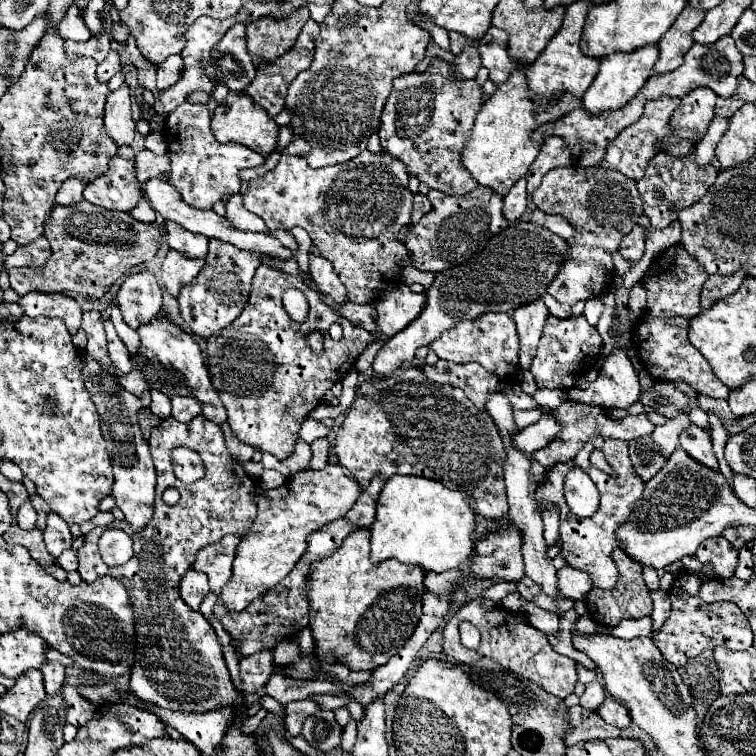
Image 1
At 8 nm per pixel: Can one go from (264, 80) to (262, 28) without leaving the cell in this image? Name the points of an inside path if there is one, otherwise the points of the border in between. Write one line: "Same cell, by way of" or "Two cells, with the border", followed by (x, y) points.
Two cells, with the border (256, 66), (263, 65), (266, 62), (275, 62), (279, 57), (282, 57), (284, 54), (286, 54), (288, 50), (291, 50), (291, 47)

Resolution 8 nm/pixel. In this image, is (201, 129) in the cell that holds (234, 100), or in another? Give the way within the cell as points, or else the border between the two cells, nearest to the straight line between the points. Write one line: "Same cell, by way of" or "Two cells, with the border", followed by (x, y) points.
Two cells, with the border (212, 117), (211, 131), (219, 143), (244, 145), (266, 158)

